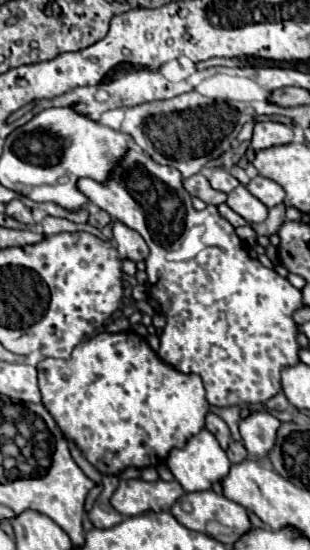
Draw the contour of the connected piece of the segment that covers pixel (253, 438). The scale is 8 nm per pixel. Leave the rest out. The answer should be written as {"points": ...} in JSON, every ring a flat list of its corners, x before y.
{"points":[[253,412,239,422,239,430,243,436,243,444,249,454,259,458,267,458,279,428,279,420,269,412]]}

